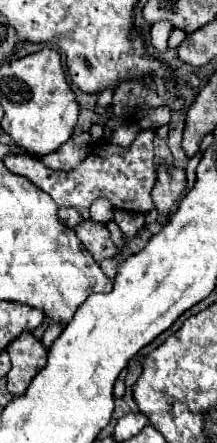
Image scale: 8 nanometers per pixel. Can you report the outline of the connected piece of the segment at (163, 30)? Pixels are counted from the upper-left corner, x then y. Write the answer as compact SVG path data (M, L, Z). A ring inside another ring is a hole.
M154 23L150 29L152 35L152 47L156 49L156 53L164 53L168 49L168 35L172 31L172 23Z

